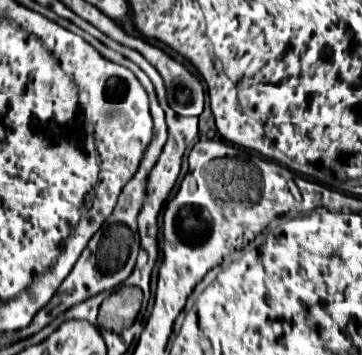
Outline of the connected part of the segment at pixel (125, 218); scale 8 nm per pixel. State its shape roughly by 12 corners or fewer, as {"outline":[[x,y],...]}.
{"outline":[[148,89],[154,139],[106,225],[90,239],[46,325],[120,285],[140,247],[136,217],[166,143],[164,111]]}

